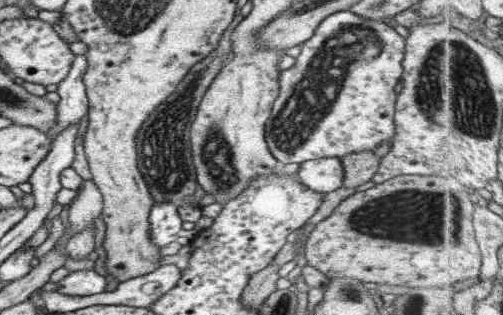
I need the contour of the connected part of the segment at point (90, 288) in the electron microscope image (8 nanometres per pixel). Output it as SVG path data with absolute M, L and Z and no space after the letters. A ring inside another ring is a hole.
M77 270L69 272L66 277L56 283L56 292L65 296L91 296L103 292L105 282L105 278L96 274L94 270Z

